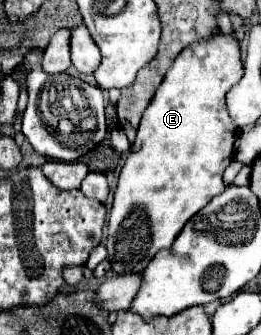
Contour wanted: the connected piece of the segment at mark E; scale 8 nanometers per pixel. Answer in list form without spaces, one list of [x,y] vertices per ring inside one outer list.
[[[223,33],[189,45],[169,67],[163,83],[159,85],[155,97],[145,109],[145,115],[141,117],[137,139],[121,169],[113,195],[105,243],[111,271],[119,275],[141,273],[157,251],[171,247],[177,233],[181,233],[183,225],[197,211],[201,211],[215,195],[225,191],[223,171],[231,163],[233,141],[237,133],[237,127],[231,123],[225,107],[225,95],[241,79],[241,75],[243,63],[239,41],[235,37],[223,37]]]

